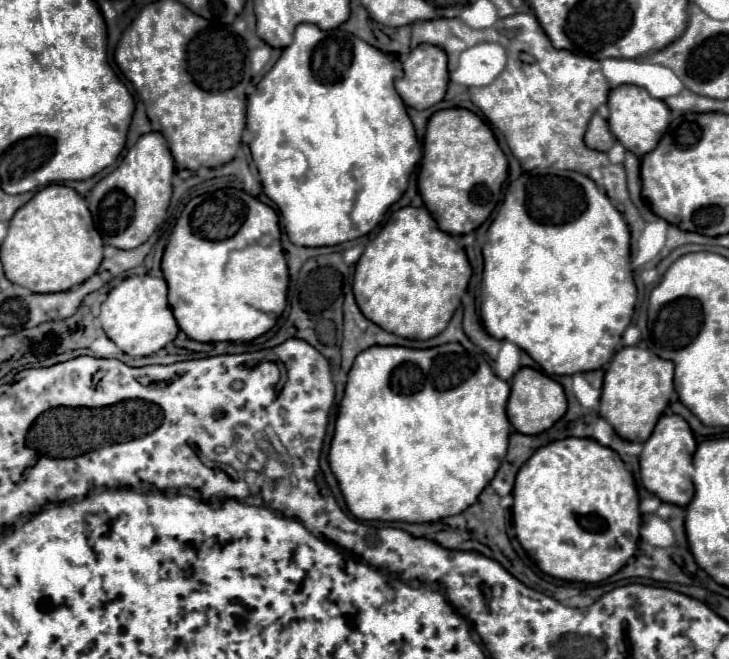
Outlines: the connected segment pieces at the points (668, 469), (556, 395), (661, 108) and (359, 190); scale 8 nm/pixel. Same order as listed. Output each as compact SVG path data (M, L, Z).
M661 415L651 437L643 443L641 453L641 481L647 491L655 493L661 501L685 507L693 497L693 453L697 449L689 423L679 415Z
M523 367L513 375L511 395L509 395L509 403L507 403L507 417L509 417L511 425L515 427L515 431L525 433L525 435L543 433L549 427L553 427L565 415L565 411L567 411L565 391L557 381L553 381L545 373L531 369L531 367Z
M619 85L611 89L607 107L609 107L611 133L617 137L617 141L623 143L627 151L631 151L637 157L643 157L645 153L653 151L669 125L669 107L661 99L651 97L645 89L637 85Z
M301 23L295 29L293 43L283 49L283 53L277 59L277 63L273 65L273 69L259 81L255 93L249 95L249 99L247 99L247 131L251 133L249 147L251 147L253 163L259 169L263 193L277 205L291 243L303 245L303 247L325 247L325 245L339 245L345 241L353 241L357 237L371 233L383 219L385 211L405 193L409 175L413 173L413 170L419 169L422 162L421 145L417 141L413 123L407 115L407 107L401 101L401 97L397 97L397 91L393 87L393 81L403 76L402 65L396 57L392 56L396 55L375 49L373 45L355 37L353 33L347 33L341 29L323 31L323 29L317 29L317 25Z

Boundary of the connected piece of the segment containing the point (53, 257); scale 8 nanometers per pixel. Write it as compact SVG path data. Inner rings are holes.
M47 185L41 189L29 203L25 203L11 219L9 233L1 245L1 263L5 277L33 293L57 293L67 291L73 285L87 281L101 265L103 259L103 241L93 225L91 213L85 199L71 187L65 185Z

